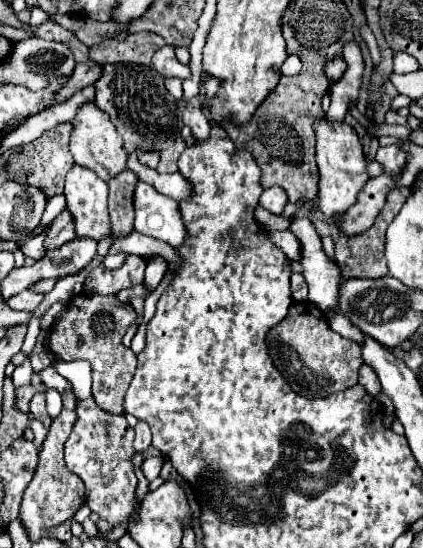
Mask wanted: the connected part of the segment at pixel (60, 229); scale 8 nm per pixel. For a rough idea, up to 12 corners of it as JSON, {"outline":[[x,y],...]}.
{"outline":[[64,210],[48,228],[44,248],[74,240],[72,216]]}

